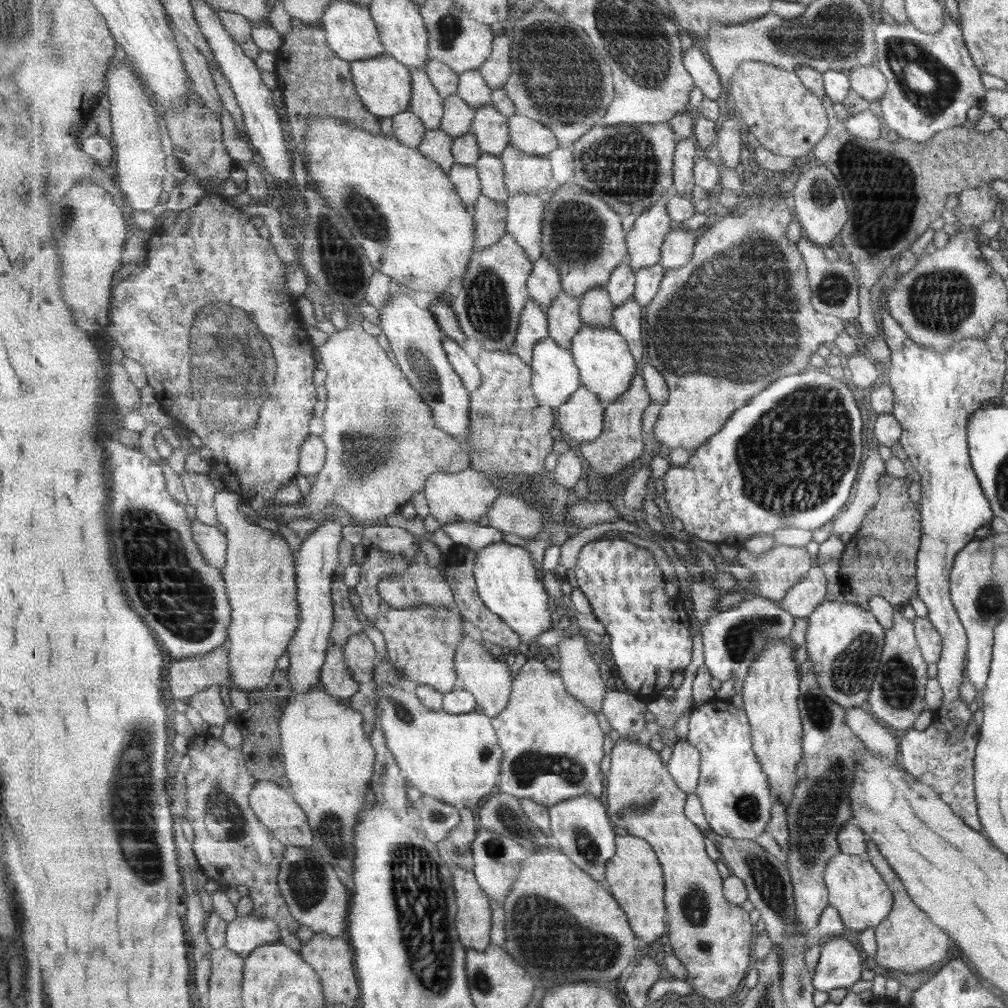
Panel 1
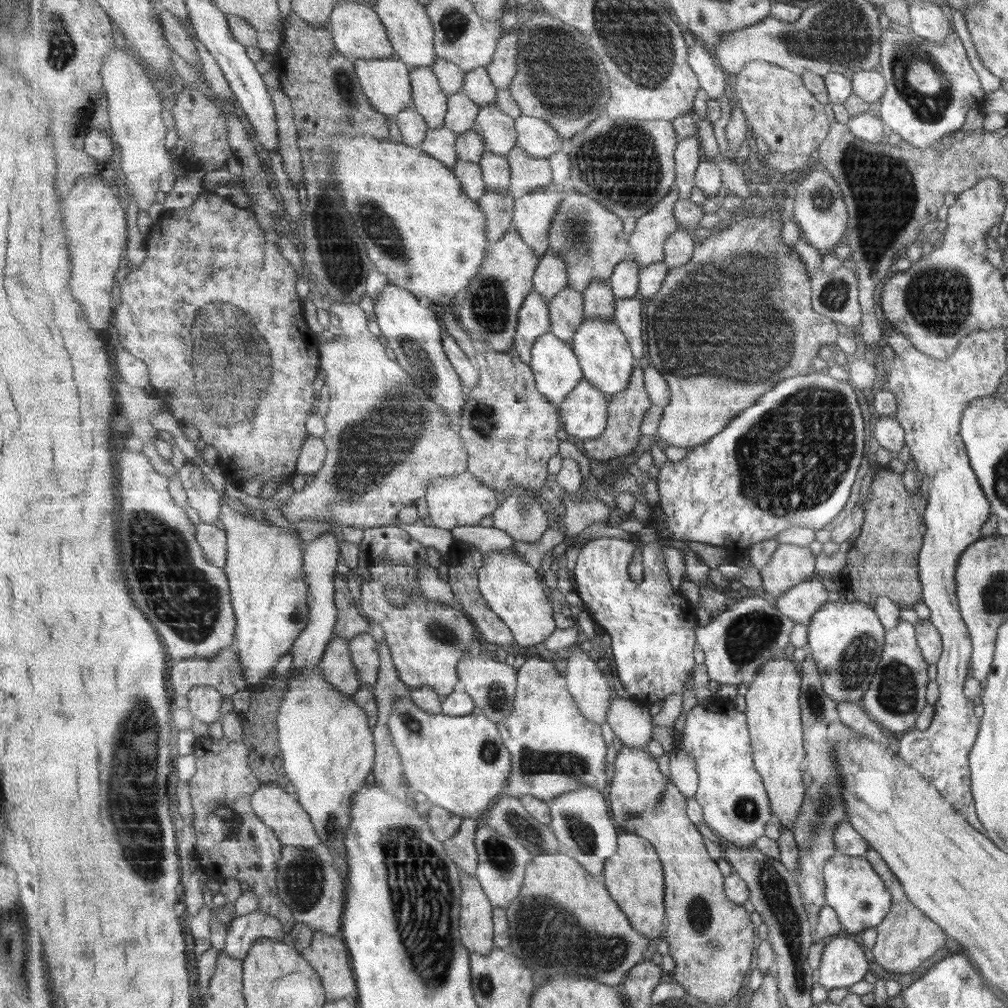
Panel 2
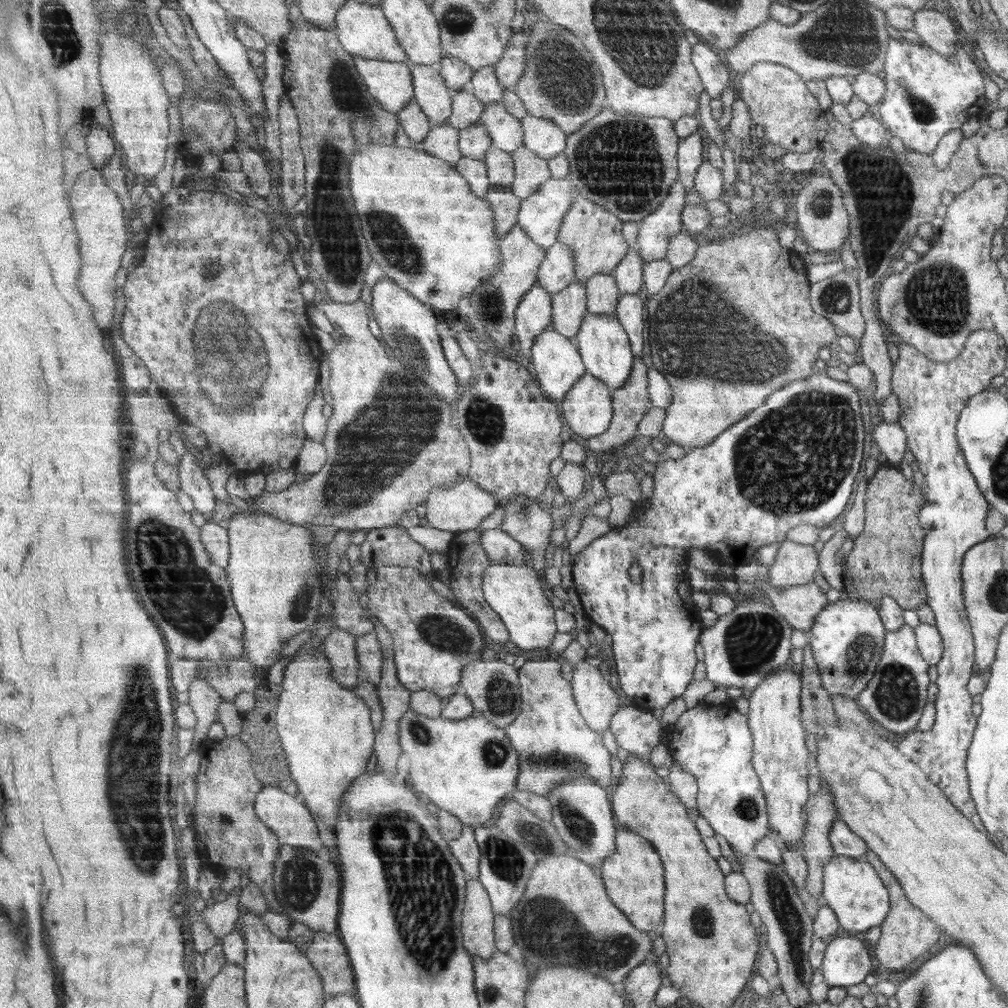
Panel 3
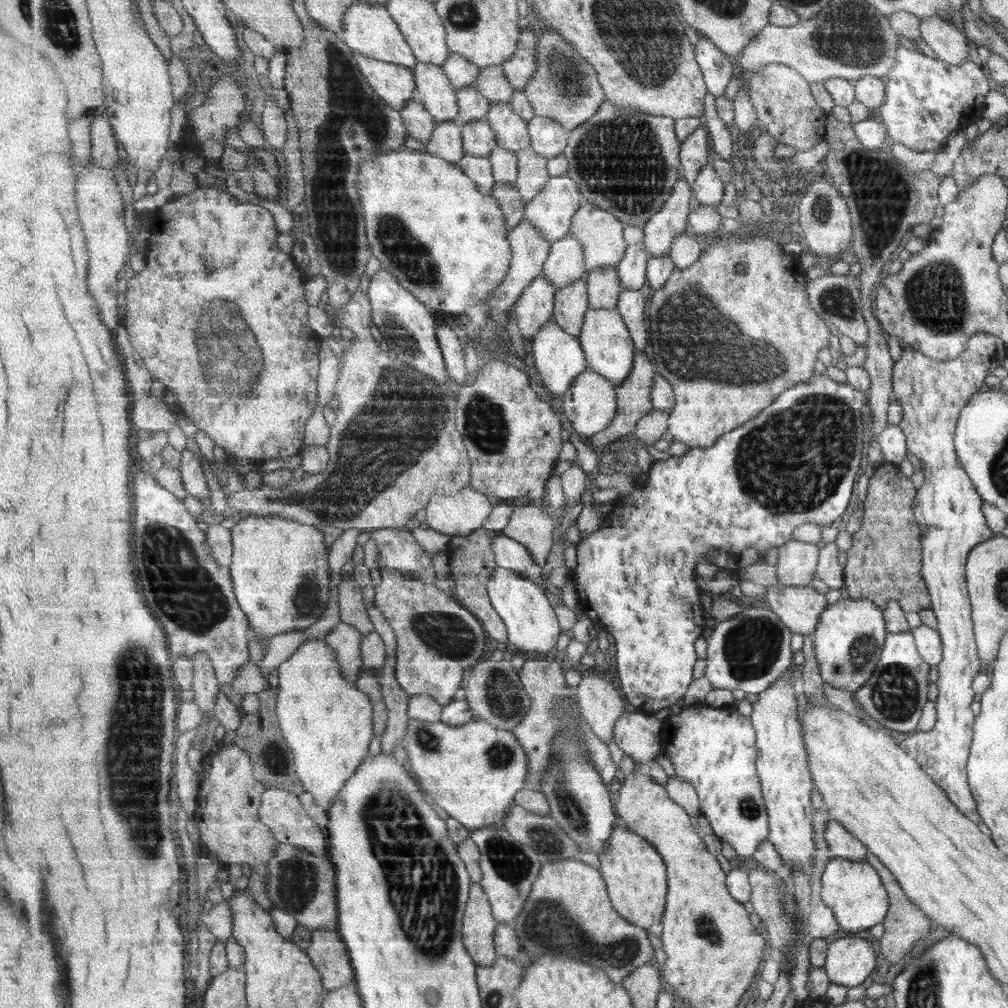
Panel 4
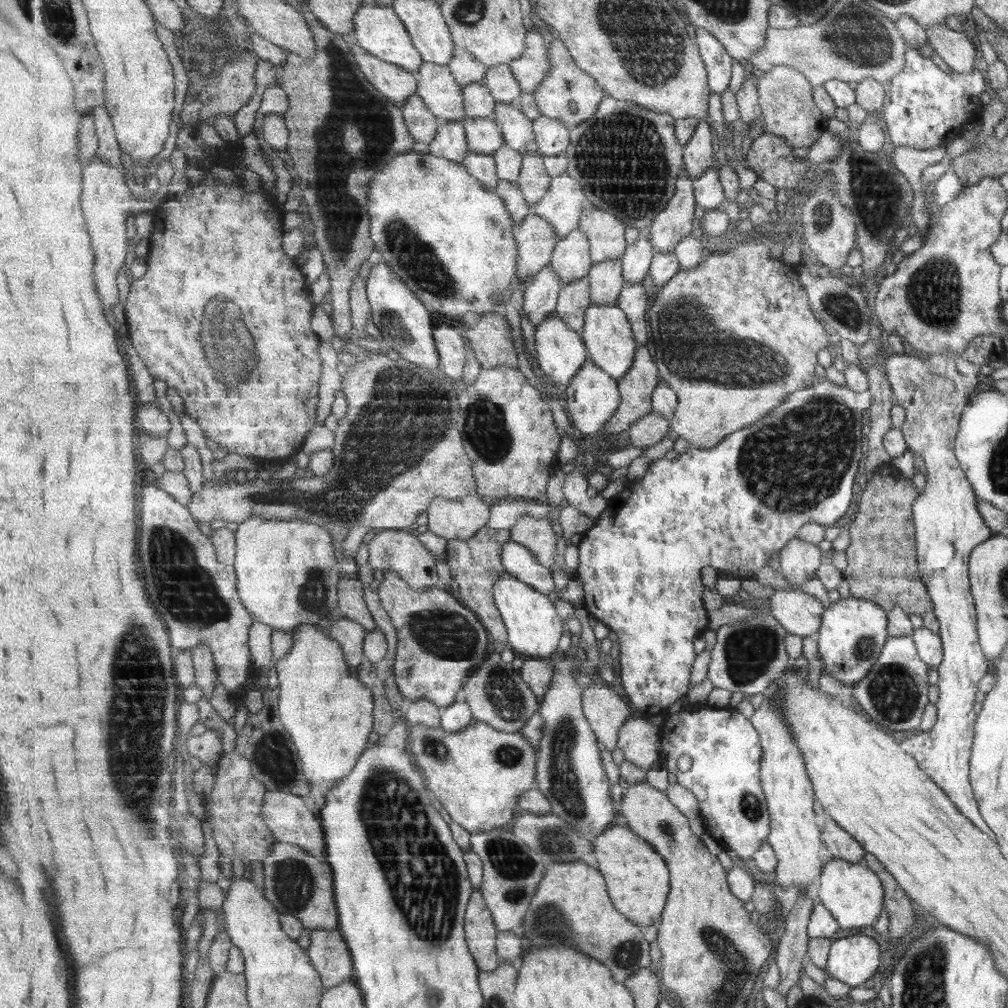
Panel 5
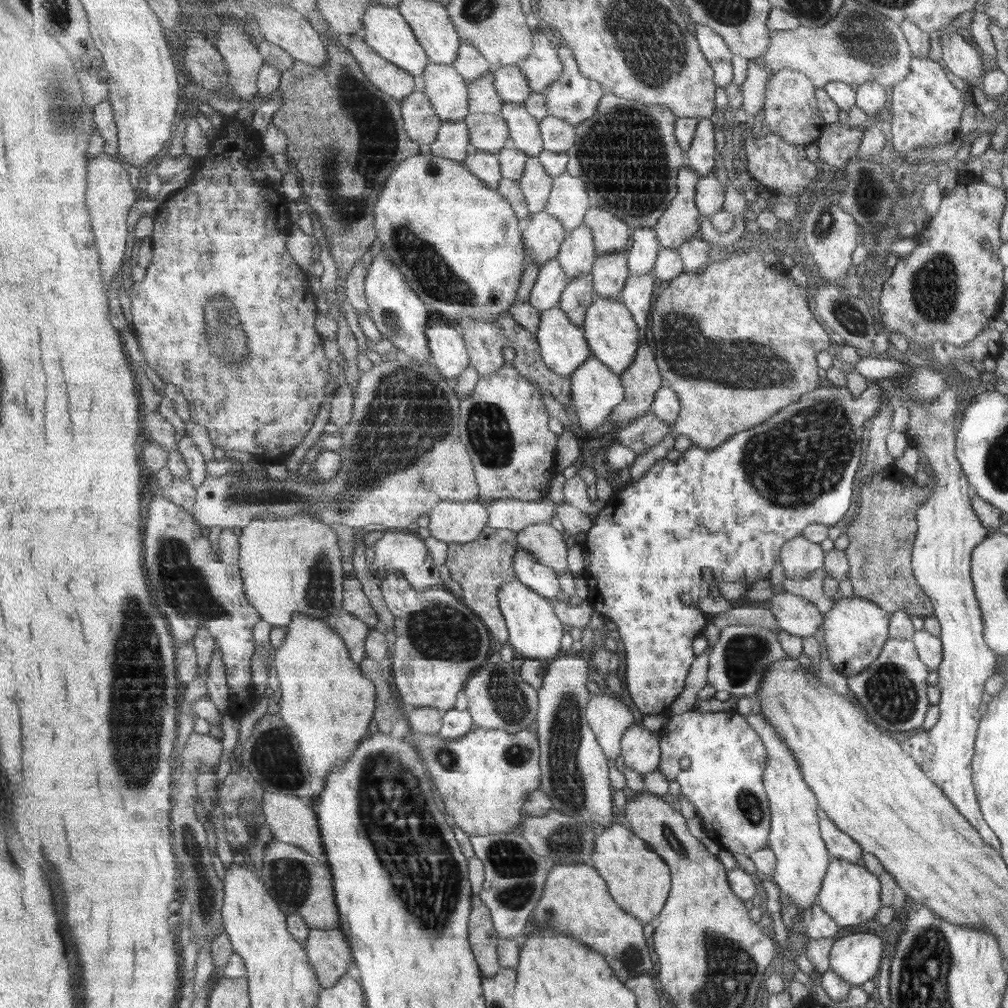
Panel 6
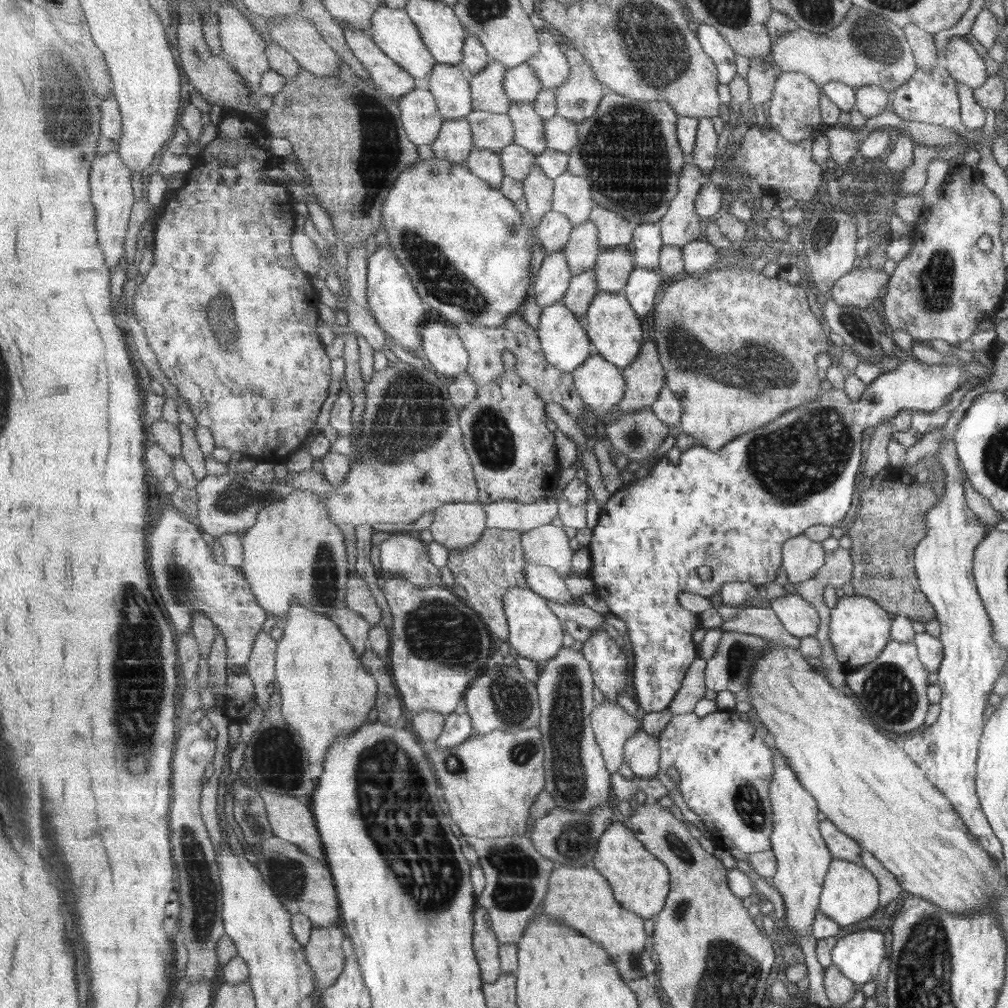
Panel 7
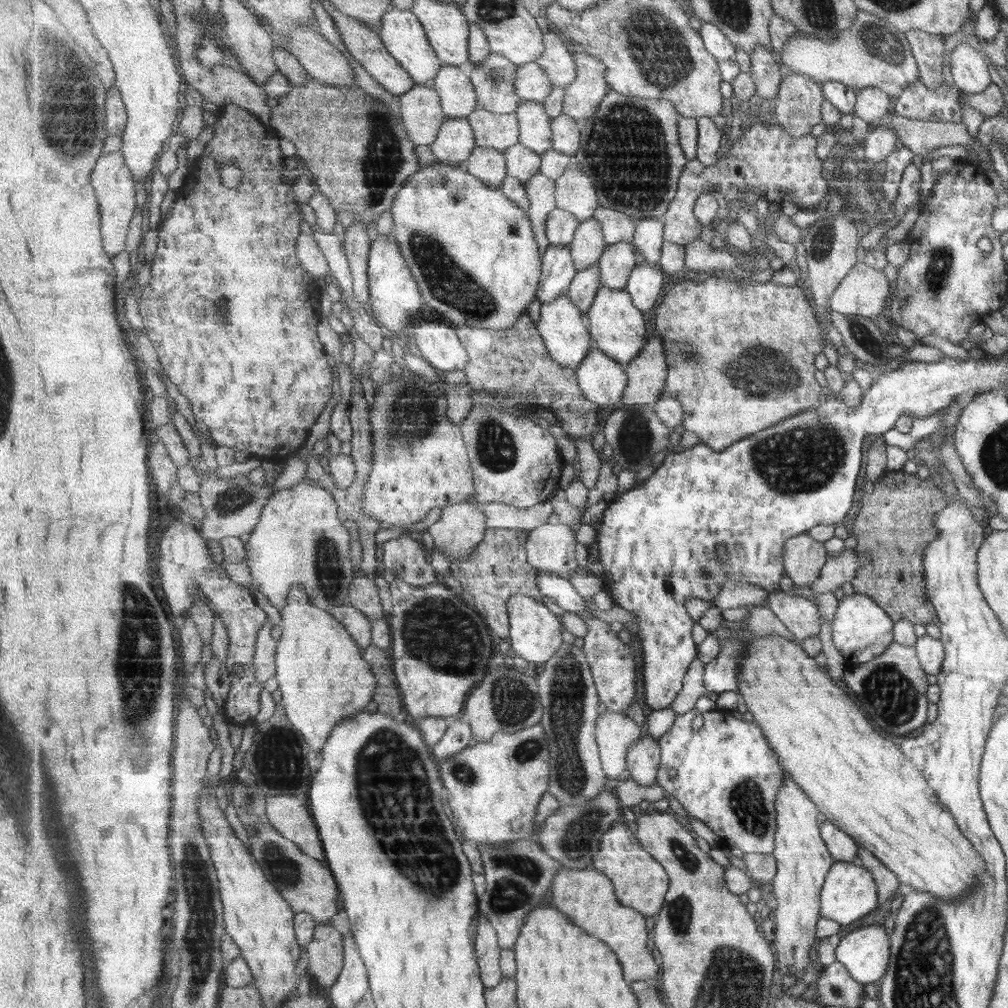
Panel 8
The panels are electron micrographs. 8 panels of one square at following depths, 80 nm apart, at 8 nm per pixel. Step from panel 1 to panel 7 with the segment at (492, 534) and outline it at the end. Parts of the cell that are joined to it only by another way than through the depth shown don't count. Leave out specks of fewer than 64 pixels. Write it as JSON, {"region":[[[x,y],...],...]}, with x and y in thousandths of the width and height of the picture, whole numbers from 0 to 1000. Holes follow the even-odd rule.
{"region":[[[522,560],[522,572],[524,573],[524,582],[549,597],[555,599],[569,599],[574,594],[570,592],[563,582],[562,574],[555,571],[555,568],[545,562],[535,560]]]}

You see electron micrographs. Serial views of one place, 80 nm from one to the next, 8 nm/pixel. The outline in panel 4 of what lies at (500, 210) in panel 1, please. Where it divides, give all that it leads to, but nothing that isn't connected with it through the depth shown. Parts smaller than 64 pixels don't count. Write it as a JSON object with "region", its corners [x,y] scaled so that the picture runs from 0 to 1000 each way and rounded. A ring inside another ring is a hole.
{"region":[[[494,181],[488,192],[500,210],[504,230],[522,216],[523,199],[510,182]]]}

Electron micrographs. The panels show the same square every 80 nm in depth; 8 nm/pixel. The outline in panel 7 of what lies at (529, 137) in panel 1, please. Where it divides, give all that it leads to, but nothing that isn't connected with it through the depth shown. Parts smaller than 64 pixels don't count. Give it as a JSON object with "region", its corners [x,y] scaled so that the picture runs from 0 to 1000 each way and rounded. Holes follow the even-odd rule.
{"region":[[[557,114],[548,115],[541,122],[544,145],[566,153],[574,141],[574,123]]]}

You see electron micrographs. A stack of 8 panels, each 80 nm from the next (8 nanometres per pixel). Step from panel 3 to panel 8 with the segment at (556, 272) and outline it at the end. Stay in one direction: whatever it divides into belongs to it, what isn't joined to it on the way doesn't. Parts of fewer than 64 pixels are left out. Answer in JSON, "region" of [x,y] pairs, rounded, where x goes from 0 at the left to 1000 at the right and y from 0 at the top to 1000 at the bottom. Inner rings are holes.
{"region":[[[590,215],[575,221],[565,243],[574,270],[594,262],[601,244],[597,222]]]}

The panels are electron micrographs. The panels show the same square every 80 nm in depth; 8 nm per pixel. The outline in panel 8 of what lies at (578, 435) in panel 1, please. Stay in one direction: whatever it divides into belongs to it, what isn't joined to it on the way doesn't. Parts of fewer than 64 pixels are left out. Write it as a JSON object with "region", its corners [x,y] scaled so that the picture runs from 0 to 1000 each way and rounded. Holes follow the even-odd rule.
{"region":[[[588,343],[583,349],[571,370],[576,387],[584,397],[596,405],[617,402],[620,386],[623,385],[620,363],[593,343]]]}

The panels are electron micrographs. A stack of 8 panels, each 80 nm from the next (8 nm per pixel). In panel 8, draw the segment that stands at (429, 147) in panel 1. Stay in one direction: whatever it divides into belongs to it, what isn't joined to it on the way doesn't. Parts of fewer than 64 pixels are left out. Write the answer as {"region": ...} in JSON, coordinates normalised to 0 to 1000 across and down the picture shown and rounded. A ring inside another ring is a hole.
{"region":[[[443,117],[427,147],[435,160],[459,165],[472,145],[469,126],[462,117]]]}

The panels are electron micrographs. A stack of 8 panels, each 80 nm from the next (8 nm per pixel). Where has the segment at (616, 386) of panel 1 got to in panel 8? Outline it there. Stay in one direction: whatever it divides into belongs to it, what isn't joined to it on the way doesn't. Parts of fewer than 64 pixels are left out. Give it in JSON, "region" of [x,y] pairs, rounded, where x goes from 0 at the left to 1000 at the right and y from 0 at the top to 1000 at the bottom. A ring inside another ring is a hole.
{"region":[[[597,283],[582,313],[585,317],[583,326],[590,337],[590,343],[619,363],[634,354],[639,343],[643,341],[642,334],[646,330],[643,330],[640,323],[640,313],[621,287]]]}

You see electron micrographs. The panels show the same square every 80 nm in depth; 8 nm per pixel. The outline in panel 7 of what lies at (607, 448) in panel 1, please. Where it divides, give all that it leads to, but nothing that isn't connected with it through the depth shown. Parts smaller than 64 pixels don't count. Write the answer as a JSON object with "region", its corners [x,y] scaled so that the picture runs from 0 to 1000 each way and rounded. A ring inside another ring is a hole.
{"region":[[[646,333],[637,343],[635,353],[617,370],[623,379],[623,386],[614,401],[615,411],[646,404],[655,393],[656,386],[662,383],[655,347]]]}

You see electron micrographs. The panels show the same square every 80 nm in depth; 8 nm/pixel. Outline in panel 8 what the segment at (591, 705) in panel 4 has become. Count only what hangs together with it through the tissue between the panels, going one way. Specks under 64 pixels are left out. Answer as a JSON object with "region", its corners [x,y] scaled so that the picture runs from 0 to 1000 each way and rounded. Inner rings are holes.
{"region":[[[602,703],[592,715],[591,733],[595,740],[597,760],[603,772],[613,774],[623,764],[623,746],[638,730],[634,718],[621,707]]]}

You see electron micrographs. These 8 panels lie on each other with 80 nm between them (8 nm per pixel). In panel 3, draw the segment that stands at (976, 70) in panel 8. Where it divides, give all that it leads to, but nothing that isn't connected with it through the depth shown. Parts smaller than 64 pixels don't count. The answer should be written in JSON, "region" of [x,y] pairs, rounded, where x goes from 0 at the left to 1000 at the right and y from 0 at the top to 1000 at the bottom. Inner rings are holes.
{"region":[[[926,8],[906,12],[906,29],[912,39],[930,55],[942,56],[950,42],[947,22]]]}

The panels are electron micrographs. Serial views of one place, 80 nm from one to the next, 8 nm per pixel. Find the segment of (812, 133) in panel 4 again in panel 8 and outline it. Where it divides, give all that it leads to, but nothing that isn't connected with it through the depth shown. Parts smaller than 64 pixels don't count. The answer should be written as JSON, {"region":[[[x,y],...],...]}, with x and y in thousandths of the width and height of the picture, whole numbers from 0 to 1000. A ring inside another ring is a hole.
{"region":[[[785,72],[780,75],[775,82],[774,92],[770,99],[767,100],[767,108],[769,111],[768,121],[775,124],[783,133],[790,136],[796,136],[803,133],[807,129],[807,125],[814,123],[814,102],[817,101],[816,87],[812,81],[798,73]]]}

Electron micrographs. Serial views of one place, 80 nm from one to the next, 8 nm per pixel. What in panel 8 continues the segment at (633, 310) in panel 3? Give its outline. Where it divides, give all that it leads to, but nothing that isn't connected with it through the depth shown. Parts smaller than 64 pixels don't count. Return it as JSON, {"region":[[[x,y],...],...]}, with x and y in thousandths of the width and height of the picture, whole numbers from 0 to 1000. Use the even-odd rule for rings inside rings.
{"region":[[[633,262],[626,271],[621,288],[628,300],[638,309],[650,309],[660,284],[660,270],[646,262]]]}

